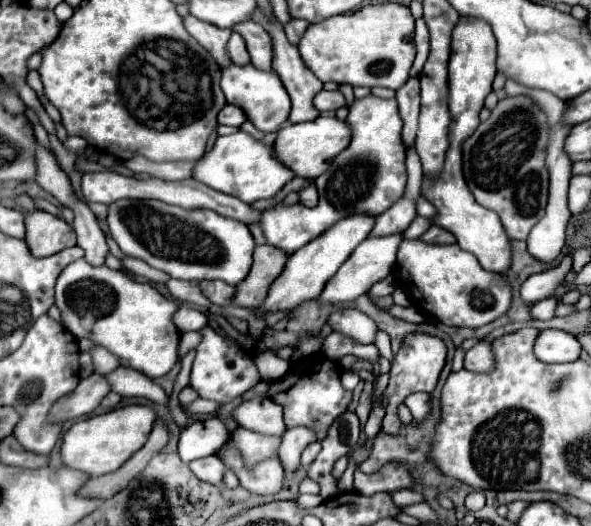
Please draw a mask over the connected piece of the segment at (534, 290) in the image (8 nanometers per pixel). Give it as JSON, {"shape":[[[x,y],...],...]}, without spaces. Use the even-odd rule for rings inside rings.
{"shape":[[[567,253],[557,269],[549,269],[549,271],[531,275],[531,277],[523,283],[523,287],[521,287],[521,299],[523,299],[525,303],[537,303],[537,301],[549,297],[549,295],[555,291],[555,287],[563,281],[565,273],[567,273],[569,267],[571,267],[571,261],[573,261],[573,259],[571,259],[571,255]]]}

